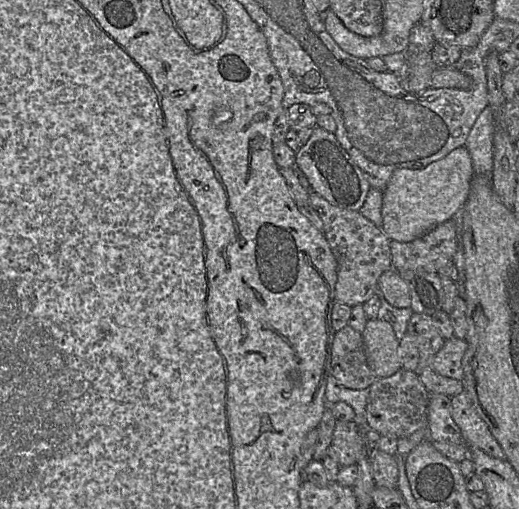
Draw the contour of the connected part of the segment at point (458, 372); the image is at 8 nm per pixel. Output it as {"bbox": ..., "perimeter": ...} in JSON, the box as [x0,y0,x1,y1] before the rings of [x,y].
{"bbox":[432,337,467,381],"perimeter":[[[452,337],[432,358],[432,369],[441,376],[459,381],[464,379],[462,359],[467,349],[466,340]]]}

